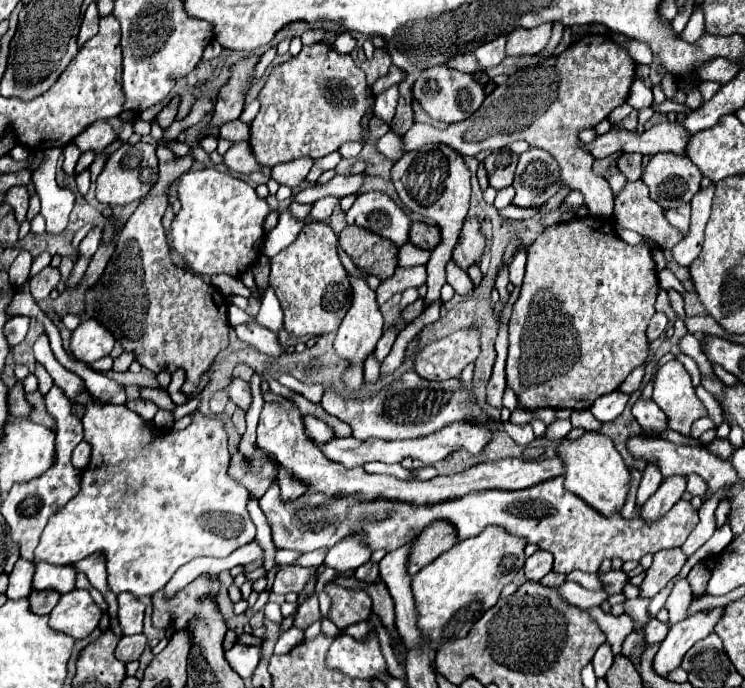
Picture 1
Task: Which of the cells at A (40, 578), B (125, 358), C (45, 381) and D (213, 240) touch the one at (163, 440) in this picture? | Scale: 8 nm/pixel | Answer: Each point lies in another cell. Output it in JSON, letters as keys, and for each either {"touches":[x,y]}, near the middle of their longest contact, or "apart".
{"A":{"touches":[51,563]},"B":"apart","C":{"touches":[47,372]},"D":"apart"}

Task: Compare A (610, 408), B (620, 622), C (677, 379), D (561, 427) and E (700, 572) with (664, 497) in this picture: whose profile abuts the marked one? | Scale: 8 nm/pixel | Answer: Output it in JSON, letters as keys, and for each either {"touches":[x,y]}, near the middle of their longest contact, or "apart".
{"A":"apart","B":"apart","C":"apart","D":"apart","E":"apart"}

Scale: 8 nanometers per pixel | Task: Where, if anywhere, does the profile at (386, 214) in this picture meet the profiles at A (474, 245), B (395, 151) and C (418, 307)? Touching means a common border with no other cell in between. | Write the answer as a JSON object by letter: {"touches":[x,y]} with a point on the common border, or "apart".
{"A":"apart","B":"apart","C":"apart"}

